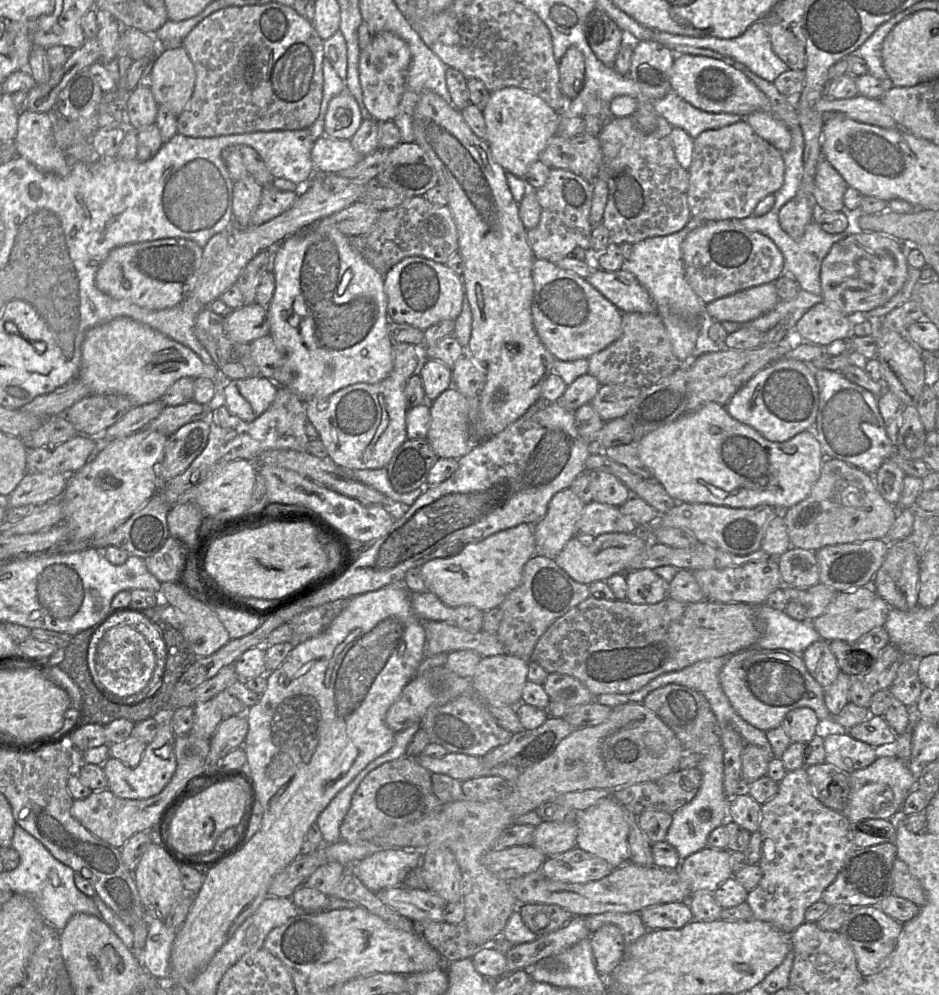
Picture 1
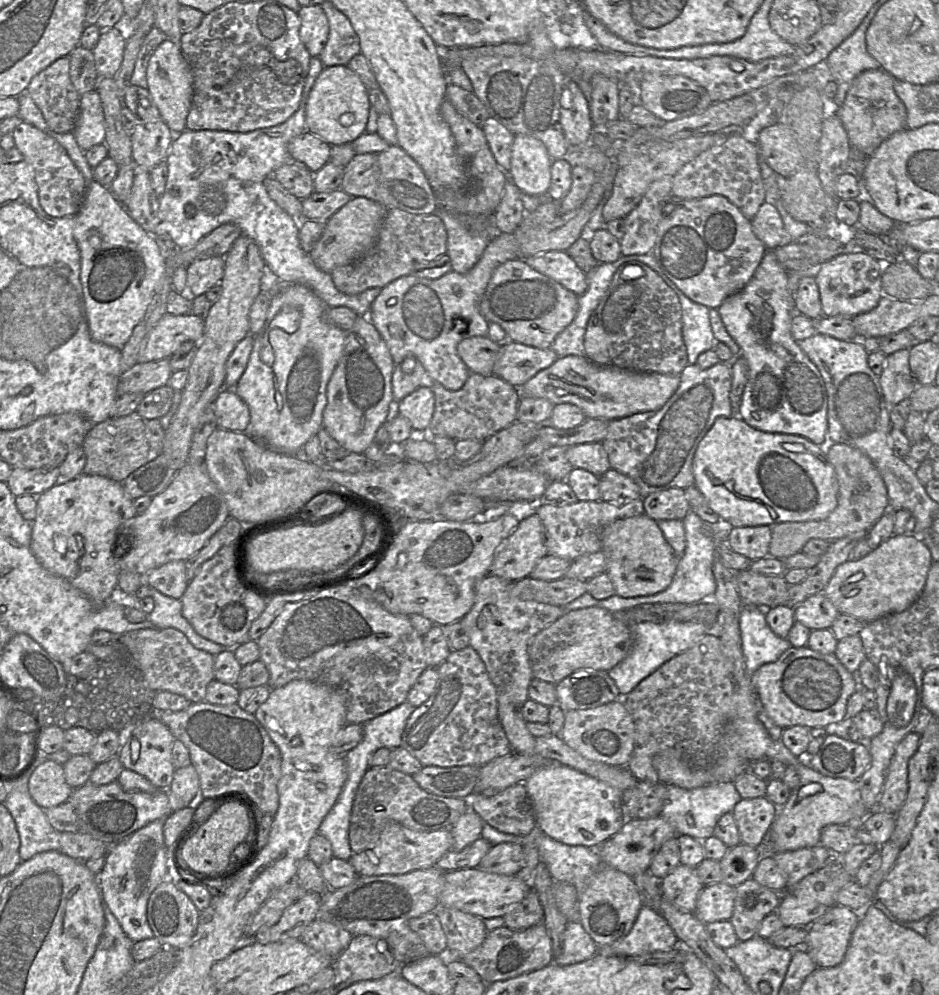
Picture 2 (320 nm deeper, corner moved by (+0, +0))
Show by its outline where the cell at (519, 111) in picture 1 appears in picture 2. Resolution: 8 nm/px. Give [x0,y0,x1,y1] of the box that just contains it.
[508,135,551,195]

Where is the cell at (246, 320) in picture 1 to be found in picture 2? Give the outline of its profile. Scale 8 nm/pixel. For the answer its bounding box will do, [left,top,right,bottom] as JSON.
[137,313,204,363]

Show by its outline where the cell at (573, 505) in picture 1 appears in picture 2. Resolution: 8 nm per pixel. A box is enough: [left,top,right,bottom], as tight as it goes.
[489,513,548,581]

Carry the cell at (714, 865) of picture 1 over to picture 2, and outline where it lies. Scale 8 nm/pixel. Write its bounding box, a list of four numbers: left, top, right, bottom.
[659,864,705,913]

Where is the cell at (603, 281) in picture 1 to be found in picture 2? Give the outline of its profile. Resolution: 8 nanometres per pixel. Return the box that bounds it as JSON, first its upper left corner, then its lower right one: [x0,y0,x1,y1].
[524,251,588,296]

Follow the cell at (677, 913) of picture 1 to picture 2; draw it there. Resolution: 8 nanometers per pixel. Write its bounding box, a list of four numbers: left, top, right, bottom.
[598,905,680,956]

